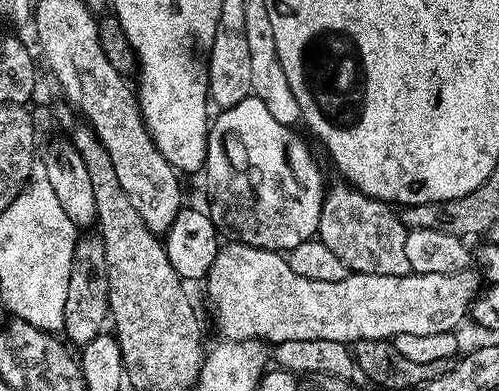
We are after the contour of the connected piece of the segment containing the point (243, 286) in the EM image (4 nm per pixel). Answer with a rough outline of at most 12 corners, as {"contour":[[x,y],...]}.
{"contour":[[223,244],[204,286],[227,341],[455,332],[480,292],[455,273],[296,275]]}

